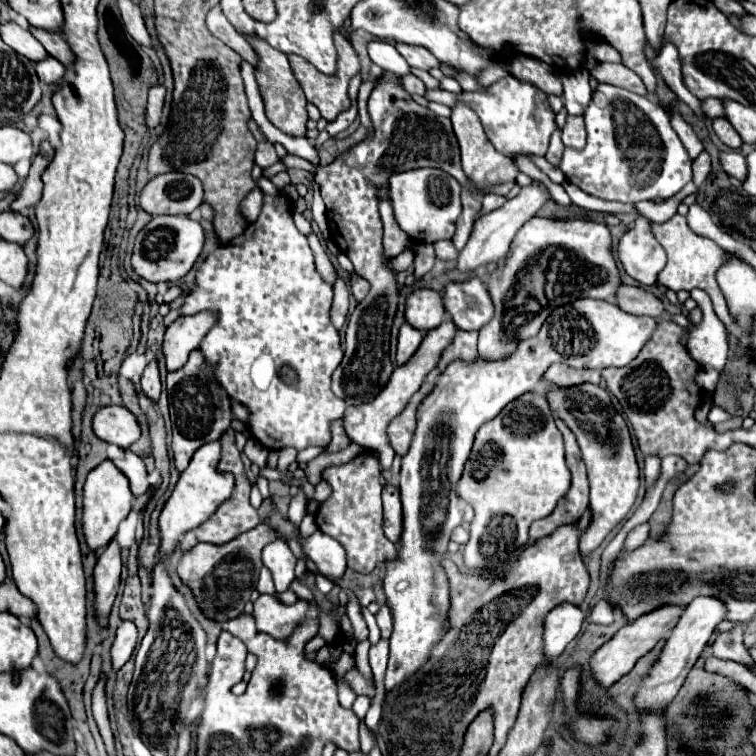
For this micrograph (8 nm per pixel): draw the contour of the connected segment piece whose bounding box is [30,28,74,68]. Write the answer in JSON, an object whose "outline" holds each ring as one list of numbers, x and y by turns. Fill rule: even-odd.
{"outline":[[30,28,30,32,34,34,34,38,38,42,42,42,42,46,46,46,48,54,54,56,58,62,62,62,66,68,72,66,72,56,74,52,70,52,70,44,66,40,60,38,60,34,56,32,48,32,42,28]]}

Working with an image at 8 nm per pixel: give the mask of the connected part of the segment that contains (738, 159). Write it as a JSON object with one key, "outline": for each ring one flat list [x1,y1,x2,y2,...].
{"outline":[[720,152,720,164,732,178,746,178,746,158,740,152]]}

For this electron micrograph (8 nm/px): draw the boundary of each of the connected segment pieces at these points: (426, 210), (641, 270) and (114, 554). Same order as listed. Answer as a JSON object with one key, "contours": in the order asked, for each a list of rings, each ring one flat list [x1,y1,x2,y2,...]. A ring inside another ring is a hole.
{"contours":[[[418,168,394,174,390,176,390,200,396,222,416,242,450,240,456,230,456,220,462,214,460,190,462,186,454,176,436,168]],[[636,218,634,228,628,230,618,244,618,260,626,274,648,286,656,282,658,272,666,264,664,248,654,240,646,218]],[[112,538,112,542,102,550,102,554,98,556,98,562,96,562,96,568,94,568,94,592,96,592,96,614,98,614,98,620,102,626,108,624,108,614,110,614,110,608,112,608,112,602,116,598,116,592,118,592,118,586,120,586,120,546,118,546,118,540]]]}

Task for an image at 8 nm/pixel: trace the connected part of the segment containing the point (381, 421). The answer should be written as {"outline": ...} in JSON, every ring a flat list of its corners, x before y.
{"outline":[[446,318,440,326,436,326,430,332,426,332,426,336,422,340,422,346,416,350,414,358,410,358,410,362,406,362,404,366,400,366,400,368,394,370,390,382,378,394,378,398,374,398,368,404,362,404,362,406,348,406,346,408,346,412,344,412,344,428,346,428,346,434,350,436,352,442,360,444,362,448,374,448,374,450,378,450,380,458,394,458,394,450,390,446,390,440,388,440,388,434,386,434,386,426,398,414,402,414,402,410,410,402,412,394,418,392,418,388,422,386,422,382,428,376,428,372,434,370,434,366,438,366,444,348,450,344,450,340,454,340,456,332,458,332,458,328,454,326,454,322,450,318]]}

